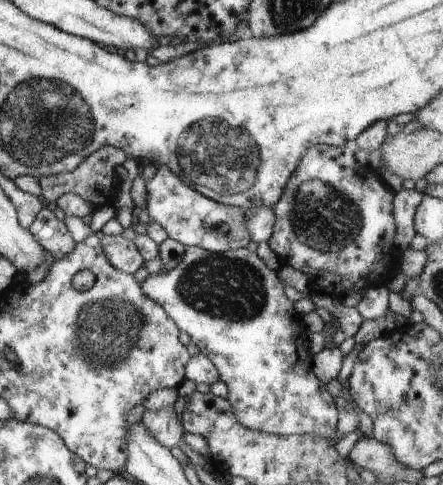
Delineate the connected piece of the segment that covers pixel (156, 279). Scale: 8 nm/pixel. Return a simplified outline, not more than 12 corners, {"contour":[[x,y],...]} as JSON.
{"contour":[[186,247],[142,292],[244,428],[334,442],[302,315],[248,249]]}

